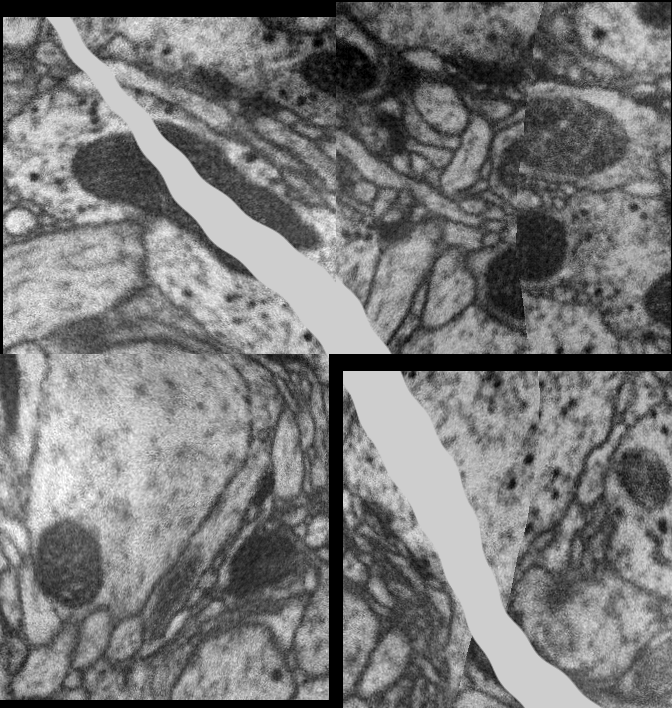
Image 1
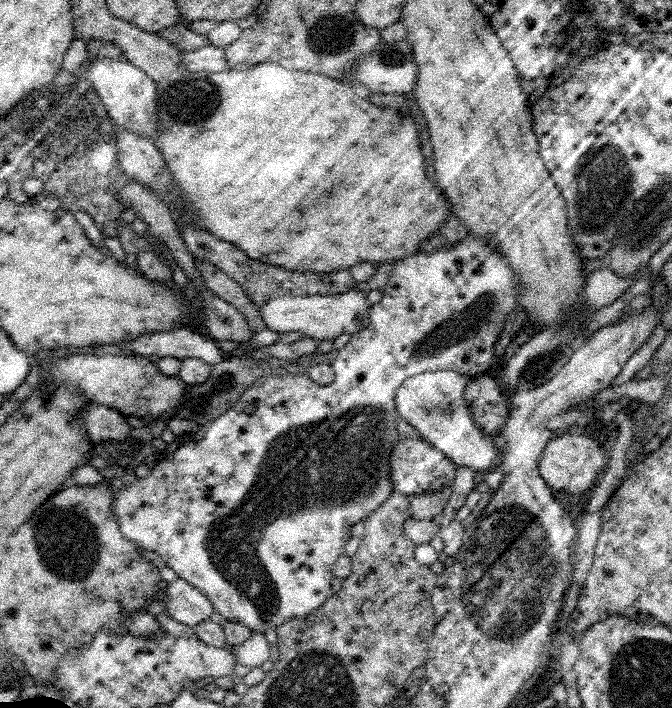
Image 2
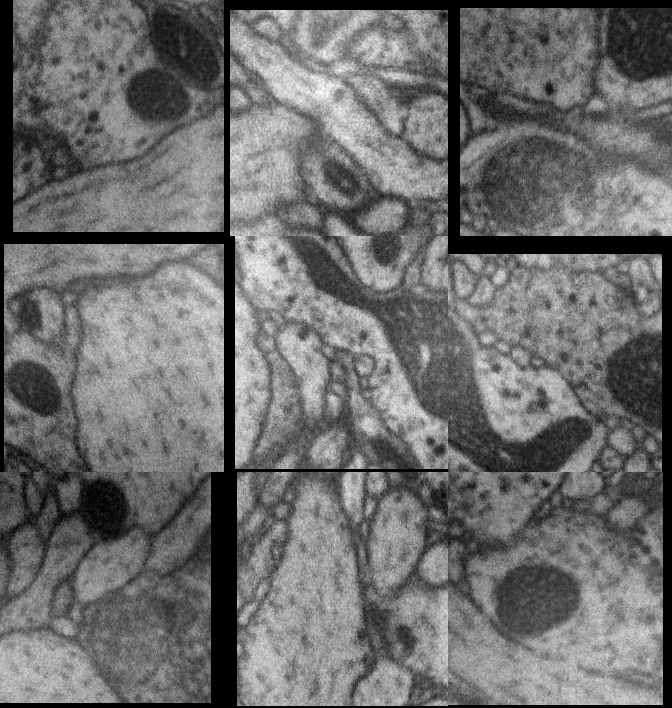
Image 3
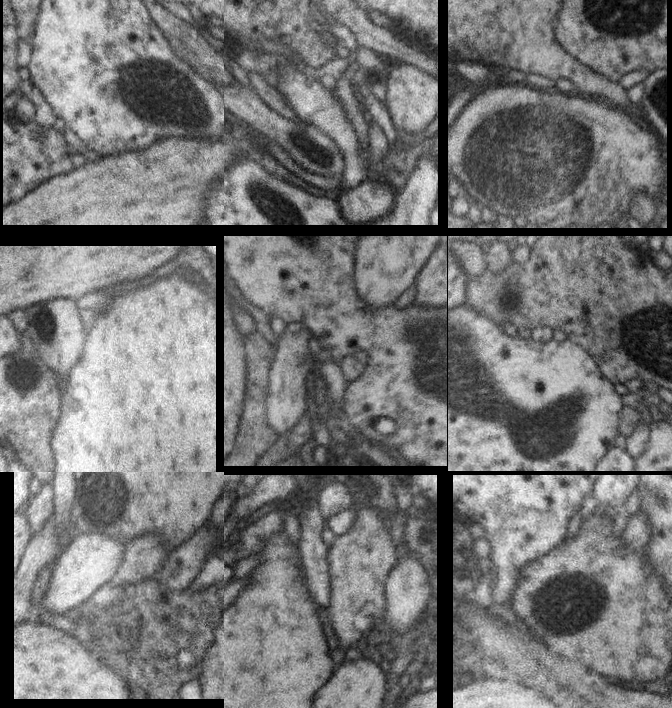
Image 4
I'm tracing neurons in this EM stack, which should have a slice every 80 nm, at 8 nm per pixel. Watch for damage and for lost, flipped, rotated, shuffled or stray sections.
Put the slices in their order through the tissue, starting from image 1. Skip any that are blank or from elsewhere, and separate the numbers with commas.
1, 4, 2, 3

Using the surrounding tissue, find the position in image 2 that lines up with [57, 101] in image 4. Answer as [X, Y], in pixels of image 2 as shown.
[585, 72]

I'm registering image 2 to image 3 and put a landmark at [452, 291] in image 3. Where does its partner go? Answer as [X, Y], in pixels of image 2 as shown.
[415, 498]

